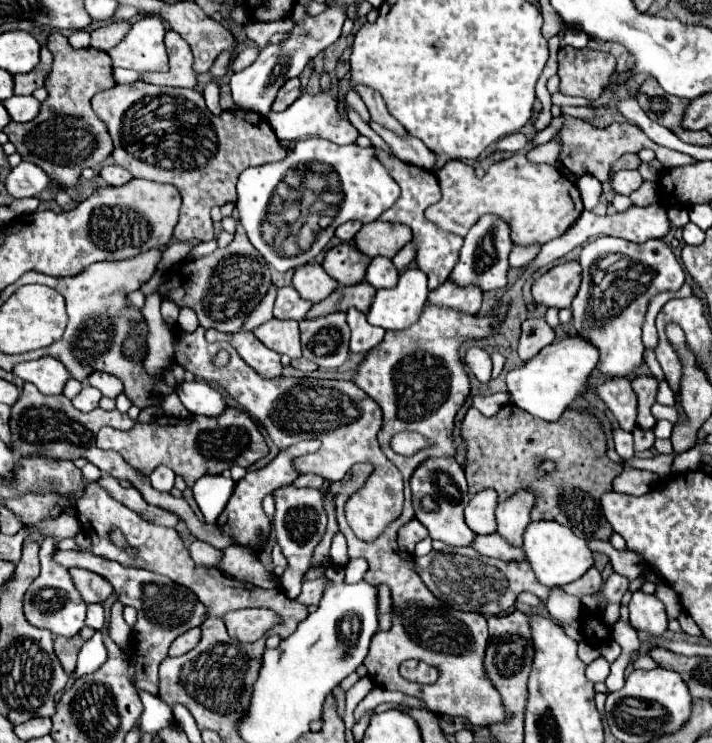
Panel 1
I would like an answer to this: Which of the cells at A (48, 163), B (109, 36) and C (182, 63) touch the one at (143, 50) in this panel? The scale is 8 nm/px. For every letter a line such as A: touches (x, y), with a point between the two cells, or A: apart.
A: touches (110, 59)
B: touches (121, 40)
C: touches (167, 58)

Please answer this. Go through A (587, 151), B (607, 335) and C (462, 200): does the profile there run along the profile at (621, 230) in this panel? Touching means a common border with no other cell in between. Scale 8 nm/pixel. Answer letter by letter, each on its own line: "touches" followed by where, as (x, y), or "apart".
A: apart
B: touches (622, 238)
C: touches (565, 232)

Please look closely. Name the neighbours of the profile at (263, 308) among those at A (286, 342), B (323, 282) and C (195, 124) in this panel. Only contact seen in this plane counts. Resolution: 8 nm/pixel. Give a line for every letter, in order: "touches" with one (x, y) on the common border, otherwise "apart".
A: touches (262, 324)
B: apart
C: apart

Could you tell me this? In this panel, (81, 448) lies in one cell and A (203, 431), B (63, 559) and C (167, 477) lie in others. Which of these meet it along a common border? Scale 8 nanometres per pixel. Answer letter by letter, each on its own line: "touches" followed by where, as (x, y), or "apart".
A: touches (116, 451)
B: apart
C: touches (154, 487)

